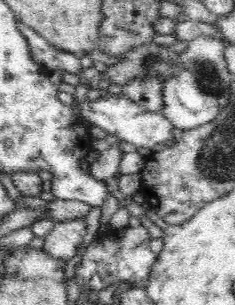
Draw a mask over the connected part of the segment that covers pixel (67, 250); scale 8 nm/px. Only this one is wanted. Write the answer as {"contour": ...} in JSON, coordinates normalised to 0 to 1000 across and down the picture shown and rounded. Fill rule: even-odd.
{"contour":[[[362,715],[302,718],[234,731],[191,777],[183,816],[226,849],[311,849],[366,767]]]}

